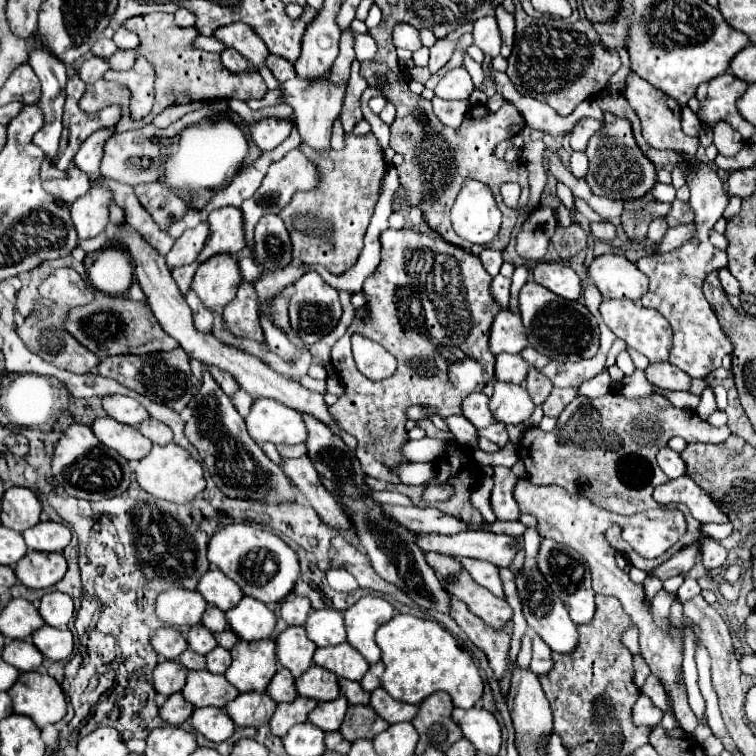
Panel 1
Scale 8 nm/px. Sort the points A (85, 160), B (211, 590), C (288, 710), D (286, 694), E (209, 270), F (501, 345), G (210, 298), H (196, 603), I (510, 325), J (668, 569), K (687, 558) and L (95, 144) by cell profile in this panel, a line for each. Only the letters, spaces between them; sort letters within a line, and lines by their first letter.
A L
B
C
D
E G
F I
H
J K

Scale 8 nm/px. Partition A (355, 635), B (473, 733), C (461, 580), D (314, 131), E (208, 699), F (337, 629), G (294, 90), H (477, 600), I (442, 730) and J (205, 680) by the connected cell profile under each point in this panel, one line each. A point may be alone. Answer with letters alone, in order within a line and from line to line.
A
B
C H
D G
E J
F
I

